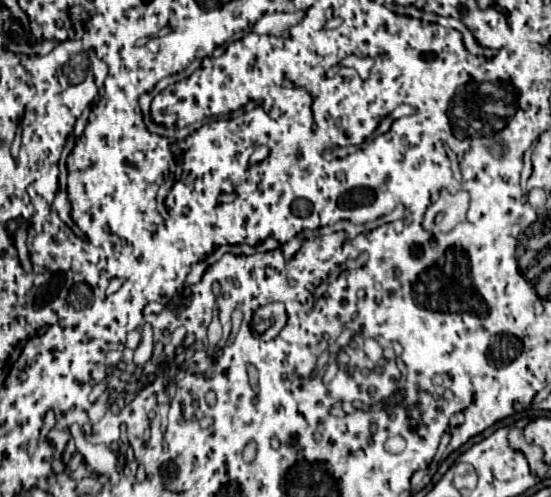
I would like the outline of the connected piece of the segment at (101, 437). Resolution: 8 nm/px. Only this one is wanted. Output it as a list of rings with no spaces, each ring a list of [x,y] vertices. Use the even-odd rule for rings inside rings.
[[[107,410],[104,417],[94,427],[94,437],[101,443],[110,446],[113,442],[120,440],[121,424],[119,415],[114,415]]]

